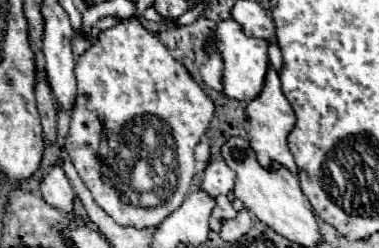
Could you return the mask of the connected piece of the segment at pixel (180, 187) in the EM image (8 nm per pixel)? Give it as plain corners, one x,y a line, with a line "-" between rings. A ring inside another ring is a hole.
119,18
117,26
101,32
99,42
79,56
75,64
75,78
79,94
65,142
75,170
93,194
95,204
103,208
117,224
133,226
137,230
159,226
173,210
177,210
177,206
181,206
185,194
193,188
193,178
197,174
193,148
199,144
213,118
215,106
211,98
191,78
187,68
169,54
165,44
145,30
137,18
-
101,132
107,134
109,142
109,154
105,160
99,156
-
141,178
143,182
149,178
153,186
139,186

